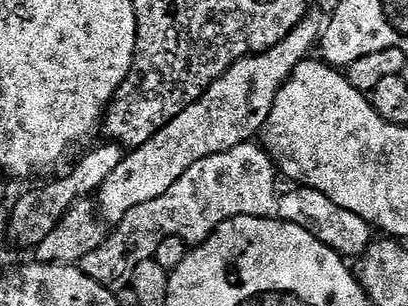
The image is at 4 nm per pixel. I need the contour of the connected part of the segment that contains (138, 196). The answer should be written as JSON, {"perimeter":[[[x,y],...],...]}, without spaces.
{"perimeter":[[[314,16],[304,18],[301,25],[293,28],[293,32],[281,40],[281,44],[234,62],[222,78],[218,78],[168,126],[161,128],[157,136],[134,147],[121,160],[121,164],[117,164],[116,170],[109,175],[109,180],[105,180],[97,195],[97,210],[104,223],[117,224],[125,220],[125,212],[133,212],[137,204],[165,196],[165,192],[169,192],[169,188],[173,188],[173,184],[177,184],[177,180],[181,180],[181,176],[185,176],[185,172],[189,172],[197,160],[229,152],[243,142],[252,141],[262,131],[265,120],[269,120],[277,92],[287,83],[293,68],[308,61],[310,54],[307,53],[314,46],[316,49],[320,38],[321,22]]]}

